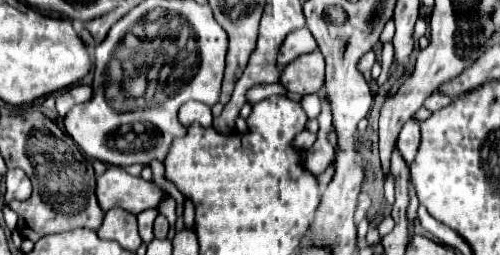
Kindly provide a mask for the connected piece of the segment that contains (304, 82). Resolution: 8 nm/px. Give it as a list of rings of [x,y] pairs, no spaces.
[[[310,52],[298,56],[298,60],[292,60],[286,68],[280,72],[280,84],[288,92],[298,94],[316,94],[324,84],[324,58],[322,54]]]

